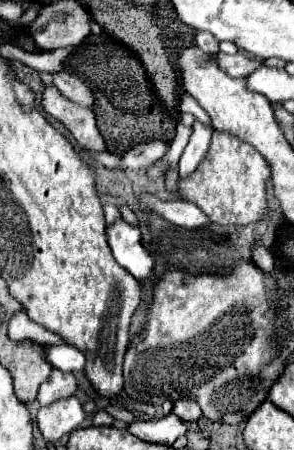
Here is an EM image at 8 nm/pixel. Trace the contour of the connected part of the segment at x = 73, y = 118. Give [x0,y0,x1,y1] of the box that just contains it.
[43,86,107,152]

